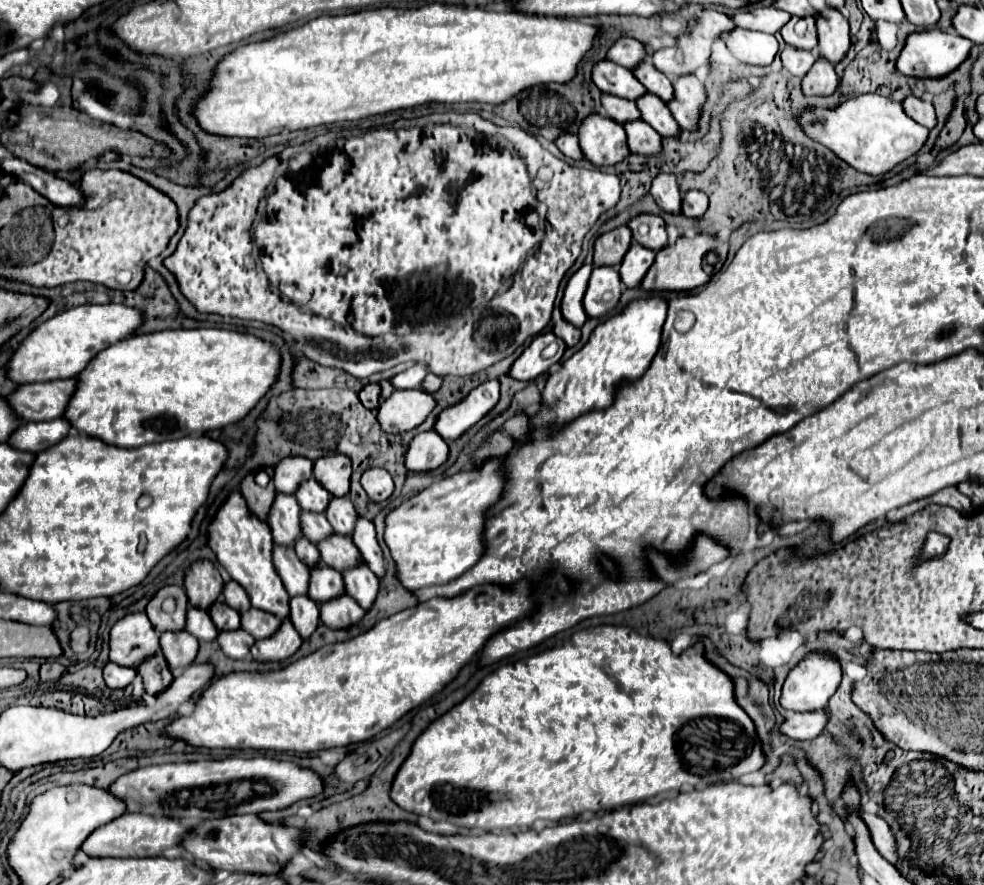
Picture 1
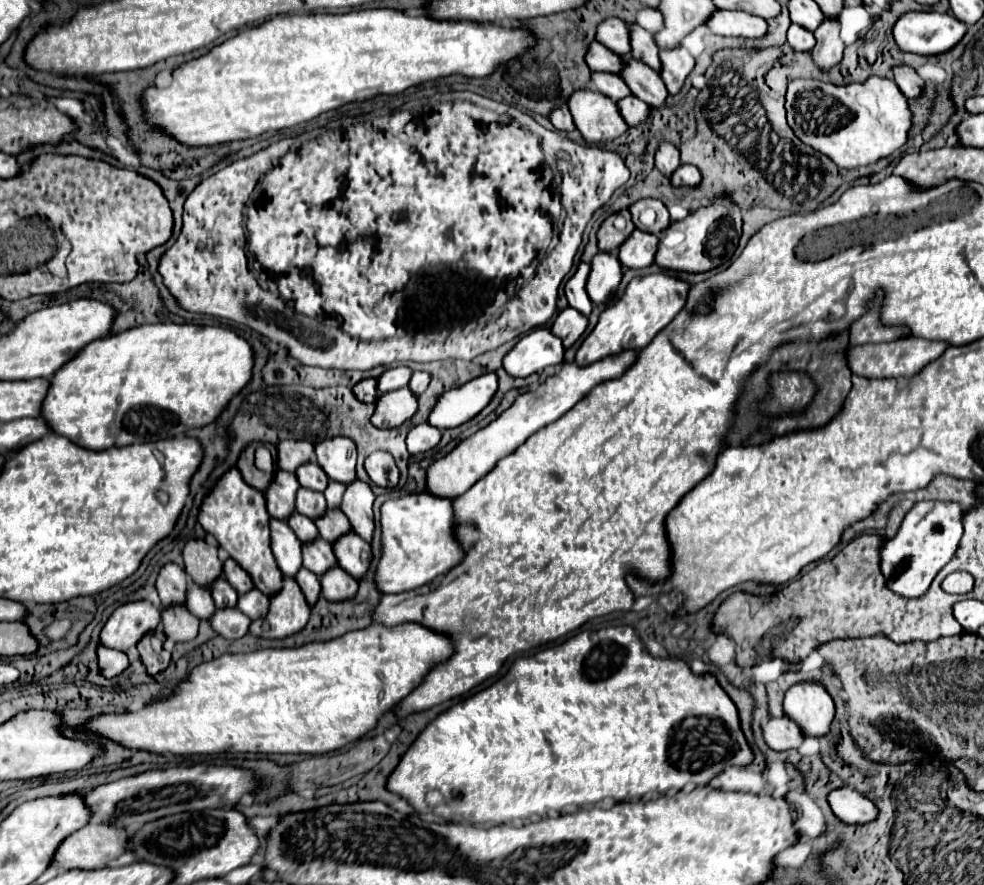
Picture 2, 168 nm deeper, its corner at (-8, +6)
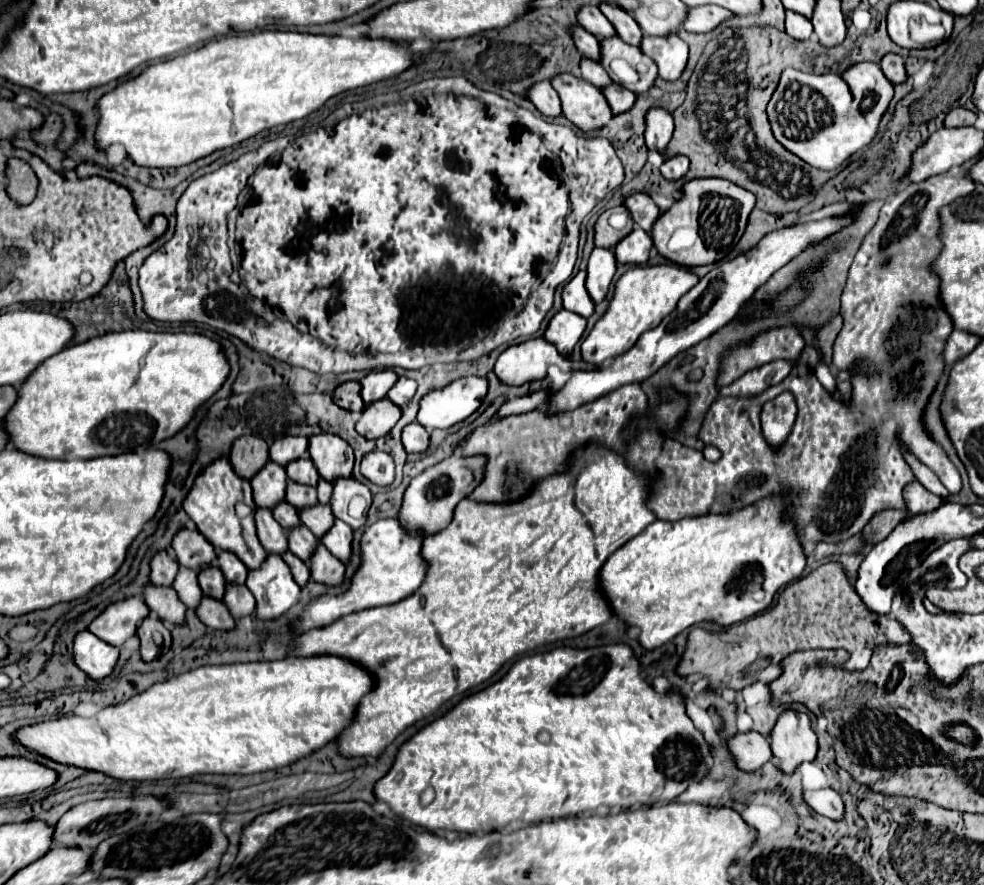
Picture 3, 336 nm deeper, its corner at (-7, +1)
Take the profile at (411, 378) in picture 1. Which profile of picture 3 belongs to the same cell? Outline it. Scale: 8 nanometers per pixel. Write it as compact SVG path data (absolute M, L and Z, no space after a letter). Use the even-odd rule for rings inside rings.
M377 370L377 372L367 374L361 380L361 396L363 396L365 404L385 398L389 388L393 388L393 384L397 382L397 378L399 376L395 370Z

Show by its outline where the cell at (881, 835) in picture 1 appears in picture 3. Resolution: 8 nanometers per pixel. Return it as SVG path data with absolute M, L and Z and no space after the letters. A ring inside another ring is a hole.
M833 788L825 790L809 790L803 794L805 802L817 812L831 820L843 820L845 818L845 804L841 800L841 794Z

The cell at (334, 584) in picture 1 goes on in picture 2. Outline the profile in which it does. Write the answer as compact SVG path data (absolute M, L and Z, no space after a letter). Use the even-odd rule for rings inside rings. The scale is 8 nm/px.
M320 537L314 539L314 543L302 543L302 563L306 569L316 573L318 577L326 573L330 567L336 565L336 557L332 551L332 545L322 541Z

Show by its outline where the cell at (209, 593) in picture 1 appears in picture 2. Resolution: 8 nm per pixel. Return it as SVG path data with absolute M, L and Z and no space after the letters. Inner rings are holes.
M190 539L182 551L182 557L186 573L190 573L190 577L202 587L210 587L210 583L222 575L222 561L216 555L216 547L206 541Z

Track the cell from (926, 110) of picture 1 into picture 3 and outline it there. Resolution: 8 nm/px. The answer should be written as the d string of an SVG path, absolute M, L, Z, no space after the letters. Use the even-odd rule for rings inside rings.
M887 54L881 60L881 70L883 74L893 82L893 84L903 84L907 80L907 70L905 70L905 62L901 56L897 54Z

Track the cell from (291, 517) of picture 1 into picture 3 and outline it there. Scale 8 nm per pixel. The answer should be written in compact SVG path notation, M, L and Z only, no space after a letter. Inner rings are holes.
M265 464L257 476L253 476L253 500L259 508L273 510L277 504L285 500L287 490L287 472L279 464Z

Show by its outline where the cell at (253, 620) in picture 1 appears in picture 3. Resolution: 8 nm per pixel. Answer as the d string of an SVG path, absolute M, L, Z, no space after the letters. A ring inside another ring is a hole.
M227 584L227 592L225 592L225 600L223 600L229 608L229 612L235 618L243 618L255 612L255 596L251 594L251 590L247 586L239 586L239 584Z

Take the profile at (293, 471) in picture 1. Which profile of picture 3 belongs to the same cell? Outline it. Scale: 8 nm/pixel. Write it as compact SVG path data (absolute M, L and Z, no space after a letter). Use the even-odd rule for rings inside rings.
M285 436L285 438L273 442L273 446L269 450L269 458L273 462L277 462L279 466L287 466L289 462L305 456L307 448L309 448L309 440L305 440L301 436Z

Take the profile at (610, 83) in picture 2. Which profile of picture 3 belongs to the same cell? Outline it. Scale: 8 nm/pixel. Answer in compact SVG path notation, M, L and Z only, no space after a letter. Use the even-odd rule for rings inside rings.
M581 60L581 78L589 84L595 84L597 88L605 88L611 84L605 68L601 68L601 64L593 60Z

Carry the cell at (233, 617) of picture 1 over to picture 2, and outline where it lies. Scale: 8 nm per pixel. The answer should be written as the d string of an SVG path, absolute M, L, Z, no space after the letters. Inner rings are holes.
M218 577L210 585L210 591L212 591L212 599L214 599L216 607L234 607L238 601L238 593L234 591L234 587L224 577Z

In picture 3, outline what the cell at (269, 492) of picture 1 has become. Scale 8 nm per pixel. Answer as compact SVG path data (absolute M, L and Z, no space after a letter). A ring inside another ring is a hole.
M243 436L233 444L229 462L237 476L251 480L269 462L269 446L263 438Z

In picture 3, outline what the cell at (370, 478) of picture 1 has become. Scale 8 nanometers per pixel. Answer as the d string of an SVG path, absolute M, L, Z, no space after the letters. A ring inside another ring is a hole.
M369 452L361 460L361 474L379 486L389 486L395 478L393 458L385 452Z

